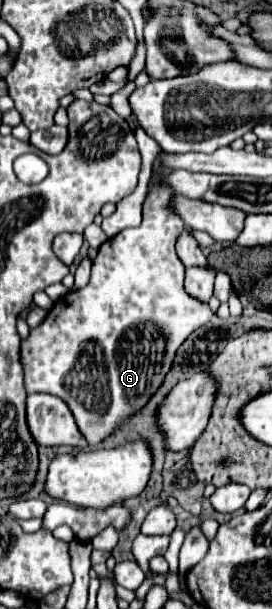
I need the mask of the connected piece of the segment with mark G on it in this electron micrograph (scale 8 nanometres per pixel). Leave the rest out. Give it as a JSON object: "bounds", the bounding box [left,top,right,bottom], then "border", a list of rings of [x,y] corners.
{"bounds":[20,179,212,445],"border":[[[156,179],[144,201],[142,223],[108,239],[98,249],[88,285],[66,293],[60,303],[52,307],[48,317],[38,327],[30,329],[30,335],[20,343],[26,393],[54,393],[54,397],[64,399],[72,409],[80,433],[90,445],[102,441],[120,421],[128,419],[156,393],[164,375],[170,371],[174,353],[182,341],[212,319],[210,307],[184,291],[184,265],[174,251],[174,245],[184,231],[184,223],[178,215],[170,213],[170,197],[172,191],[162,187],[160,179]]]}

